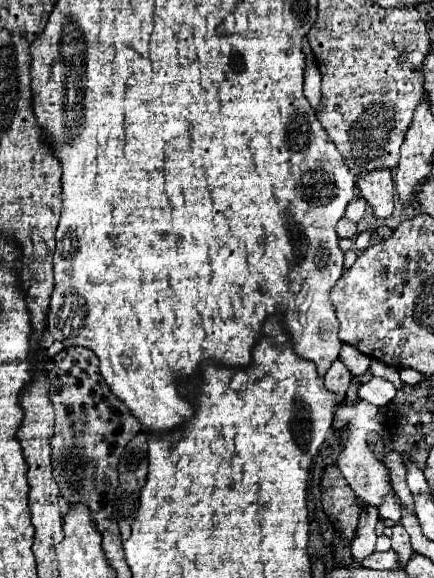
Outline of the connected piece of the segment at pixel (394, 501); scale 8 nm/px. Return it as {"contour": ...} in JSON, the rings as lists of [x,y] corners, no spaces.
{"contour":[[[391,487],[389,495],[383,499],[383,503],[379,507],[381,507],[379,515],[383,519],[391,519],[391,521],[399,521],[401,519],[401,501],[399,501],[399,497],[397,497],[393,487]]]}

